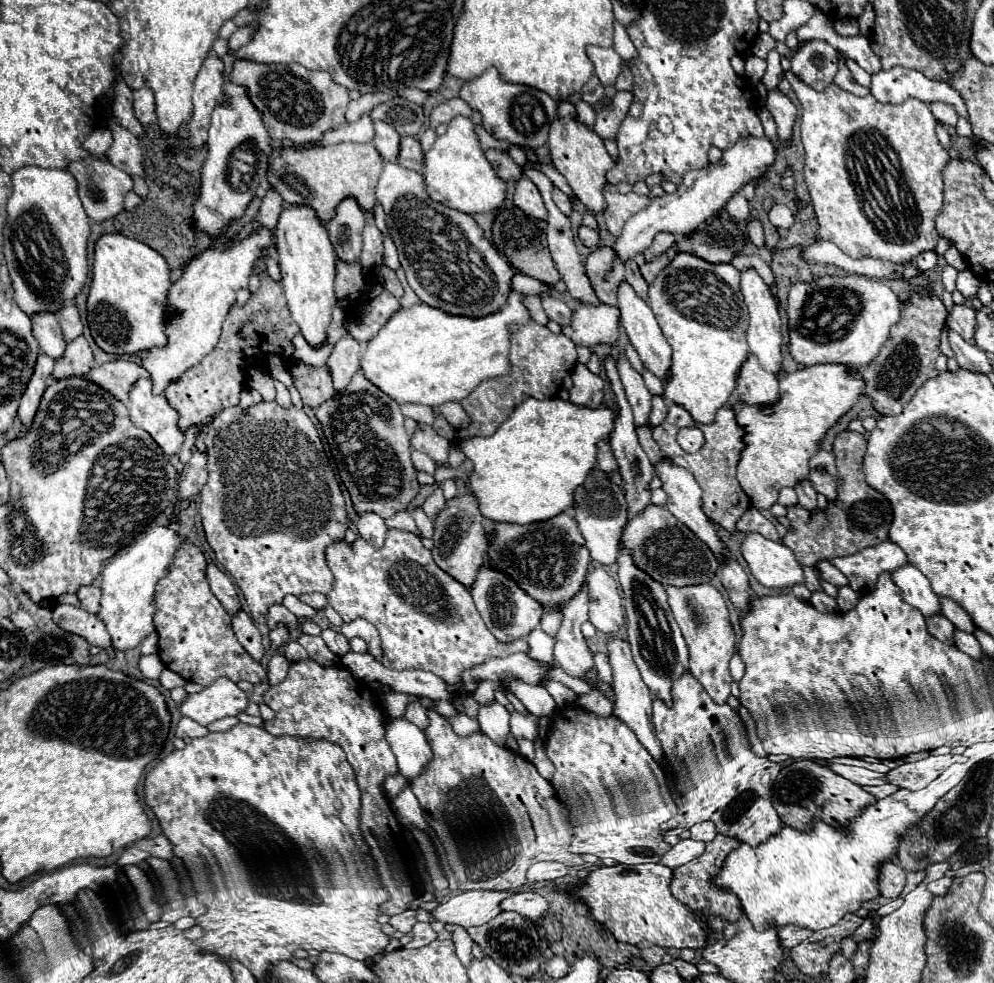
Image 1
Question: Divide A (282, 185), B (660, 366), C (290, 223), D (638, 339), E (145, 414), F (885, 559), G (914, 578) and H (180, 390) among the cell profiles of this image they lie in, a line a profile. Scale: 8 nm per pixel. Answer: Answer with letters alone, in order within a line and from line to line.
A
B D
C
E
F
G
H

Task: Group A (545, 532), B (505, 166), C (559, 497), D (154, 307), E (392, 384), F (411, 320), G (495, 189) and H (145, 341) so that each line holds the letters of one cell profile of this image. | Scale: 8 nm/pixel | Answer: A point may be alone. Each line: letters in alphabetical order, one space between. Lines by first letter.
A
B
C
D H
E F
G

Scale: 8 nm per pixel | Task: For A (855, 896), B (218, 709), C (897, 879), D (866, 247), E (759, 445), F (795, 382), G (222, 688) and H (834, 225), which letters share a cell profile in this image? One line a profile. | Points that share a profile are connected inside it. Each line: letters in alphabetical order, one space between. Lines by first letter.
A
B G
C
D H
E F

